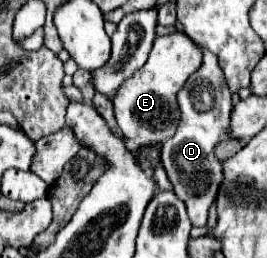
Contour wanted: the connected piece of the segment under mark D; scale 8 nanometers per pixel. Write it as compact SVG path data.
M202 50L202 56L202 68L190 76L188 84L180 90L178 96L182 110L180 128L176 130L176 136L162 146L160 152L160 160L172 182L174 194L186 204L194 226L206 226L208 210L214 206L220 184L224 182L222 162L214 156L214 148L224 136L228 136L232 114L232 94L224 84L224 74L218 68L216 56L212 56L208 50Z

